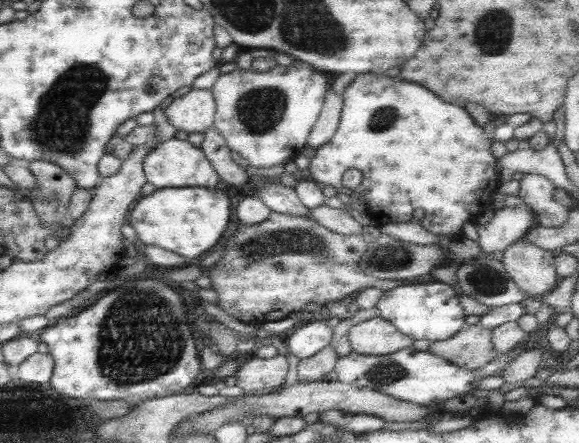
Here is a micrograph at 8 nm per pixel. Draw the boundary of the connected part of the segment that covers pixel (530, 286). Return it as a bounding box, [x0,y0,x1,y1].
[498,236,559,297]

